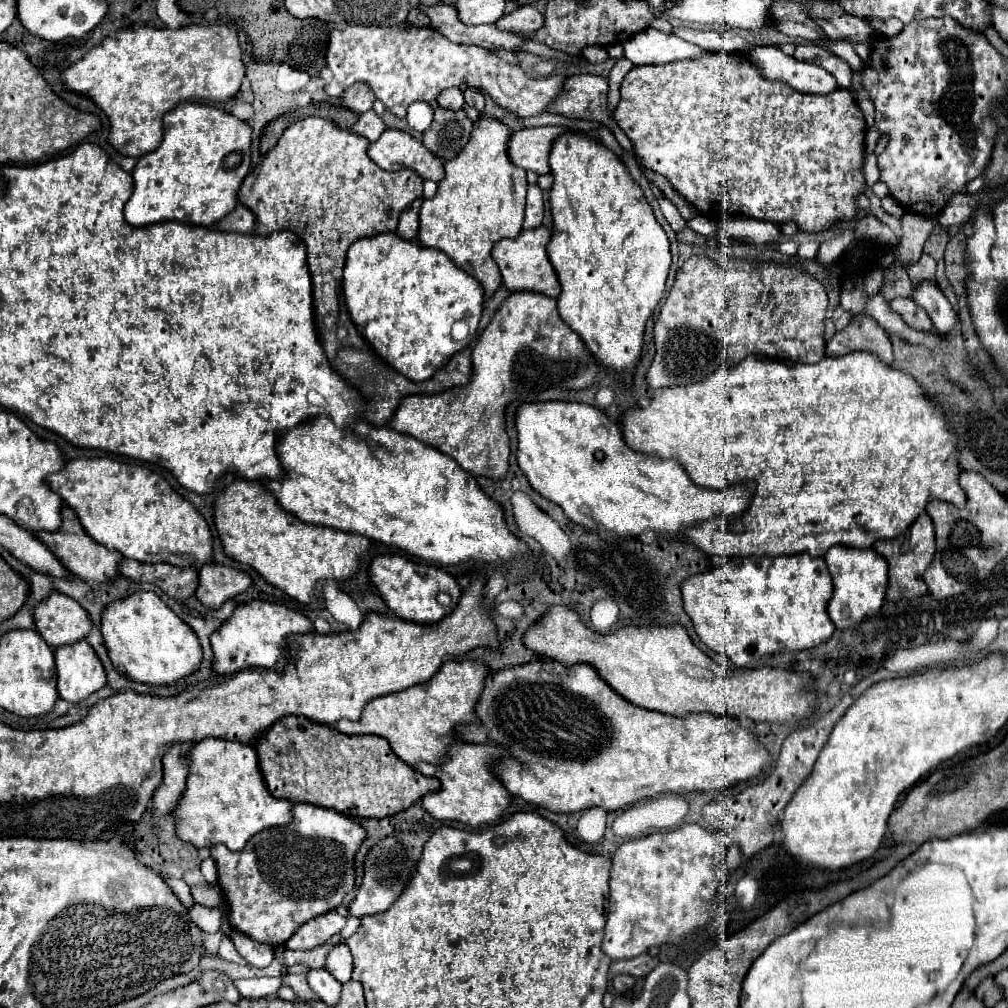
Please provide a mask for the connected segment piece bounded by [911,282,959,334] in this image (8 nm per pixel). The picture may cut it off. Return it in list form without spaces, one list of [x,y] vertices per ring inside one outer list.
[[[923,282],[913,290],[911,296],[919,306],[923,306],[927,310],[927,314],[931,316],[935,330],[939,334],[949,334],[953,332],[953,328],[957,326],[959,318],[957,312],[953,310],[953,306],[949,304],[949,300],[943,296],[943,292],[931,284],[931,282]]]

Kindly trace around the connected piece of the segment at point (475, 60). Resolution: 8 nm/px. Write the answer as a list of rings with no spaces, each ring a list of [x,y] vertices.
[[[335,24],[329,34],[327,66],[333,72],[333,80],[325,86],[327,96],[341,96],[351,84],[365,82],[385,108],[399,118],[407,116],[409,104],[417,100],[435,100],[443,88],[459,86],[461,80],[487,92],[497,104],[521,116],[547,114],[565,86],[563,76],[533,80],[525,76],[519,66],[497,58],[485,48],[455,44],[437,30],[415,28],[411,24],[401,24],[397,28]]]

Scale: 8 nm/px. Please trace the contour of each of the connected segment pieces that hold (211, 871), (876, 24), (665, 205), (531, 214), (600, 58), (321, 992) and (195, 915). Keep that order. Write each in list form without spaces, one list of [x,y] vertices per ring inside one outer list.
[[[211,857],[206,858],[200,865],[201,872],[208,883],[214,883],[218,880],[217,867]]]
[[[868,18],[867,20],[870,26],[878,34],[881,34],[881,36],[887,36],[887,38],[896,36],[904,27],[903,23],[896,18],[890,18],[886,21],[881,21],[876,18]]]
[[[659,196],[659,198],[657,198],[657,202],[659,202],[659,208],[661,208],[663,216],[667,218],[667,222],[669,222],[675,230],[681,230],[681,228],[683,228],[683,224],[685,224],[685,220],[679,216],[679,212],[675,210],[675,206],[673,206],[665,196]]]
[[[531,184],[529,190],[527,190],[527,208],[525,208],[523,228],[529,230],[529,228],[541,226],[543,214],[545,214],[545,208],[543,208],[543,192],[541,192],[541,188],[537,184]]]
[[[587,46],[583,50],[583,56],[594,64],[601,63],[609,57],[605,47],[602,46]]]
[[[313,968],[307,972],[307,982],[311,990],[327,1004],[333,1006],[339,1000],[341,992],[341,982],[333,978],[333,974],[327,968]]]
[[[193,904],[189,908],[189,918],[205,932],[217,932],[219,930],[219,920],[221,920],[221,914],[217,908],[205,908],[205,906],[199,906],[199,904]]]

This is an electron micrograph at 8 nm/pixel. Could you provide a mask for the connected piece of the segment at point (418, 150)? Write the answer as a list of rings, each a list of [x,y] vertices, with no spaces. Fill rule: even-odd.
[[[385,130],[381,138],[369,146],[367,154],[383,170],[409,168],[423,180],[433,182],[441,182],[445,176],[443,162],[403,130]]]

